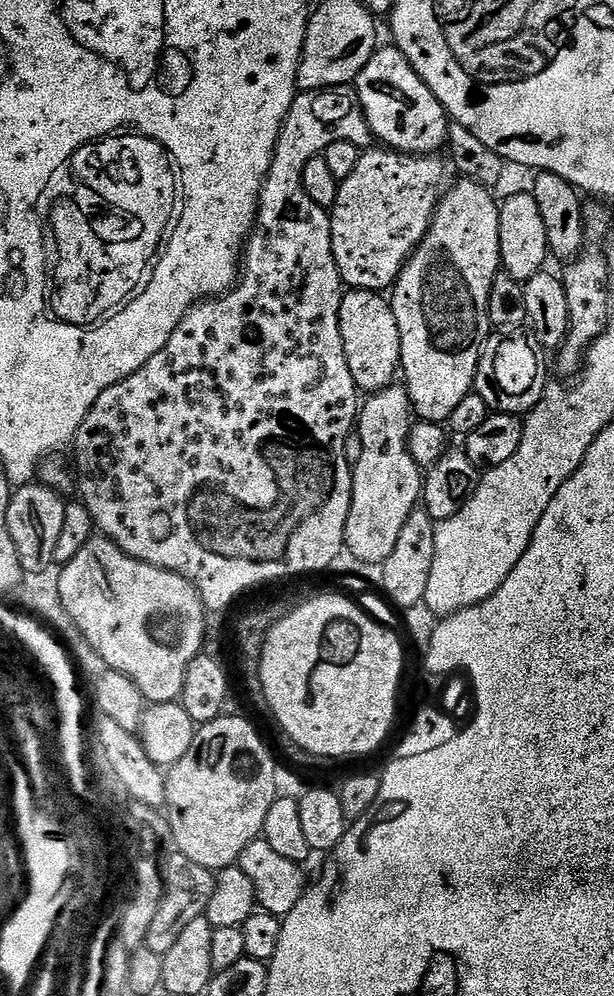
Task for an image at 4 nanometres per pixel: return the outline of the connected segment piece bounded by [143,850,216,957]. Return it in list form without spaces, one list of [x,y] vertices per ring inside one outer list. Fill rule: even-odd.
[[[172,850],[159,865],[160,876],[164,883],[164,892],[161,894],[161,902],[158,906],[153,922],[150,925],[149,933],[146,934],[143,947],[154,950],[154,954],[164,956],[166,950],[174,947],[174,938],[186,930],[189,922],[194,922],[204,914],[206,906],[210,902],[210,894],[214,894],[214,882],[216,872],[206,866],[198,866],[186,854]]]

